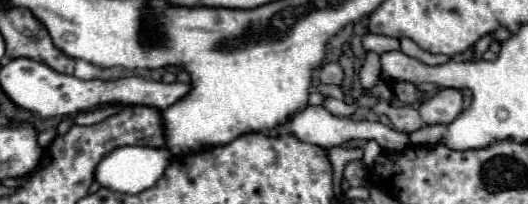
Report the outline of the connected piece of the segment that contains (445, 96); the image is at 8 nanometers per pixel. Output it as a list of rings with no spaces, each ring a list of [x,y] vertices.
[[[440,89],[436,95],[422,101],[418,111],[426,125],[450,123],[462,111],[462,91],[460,89]]]

